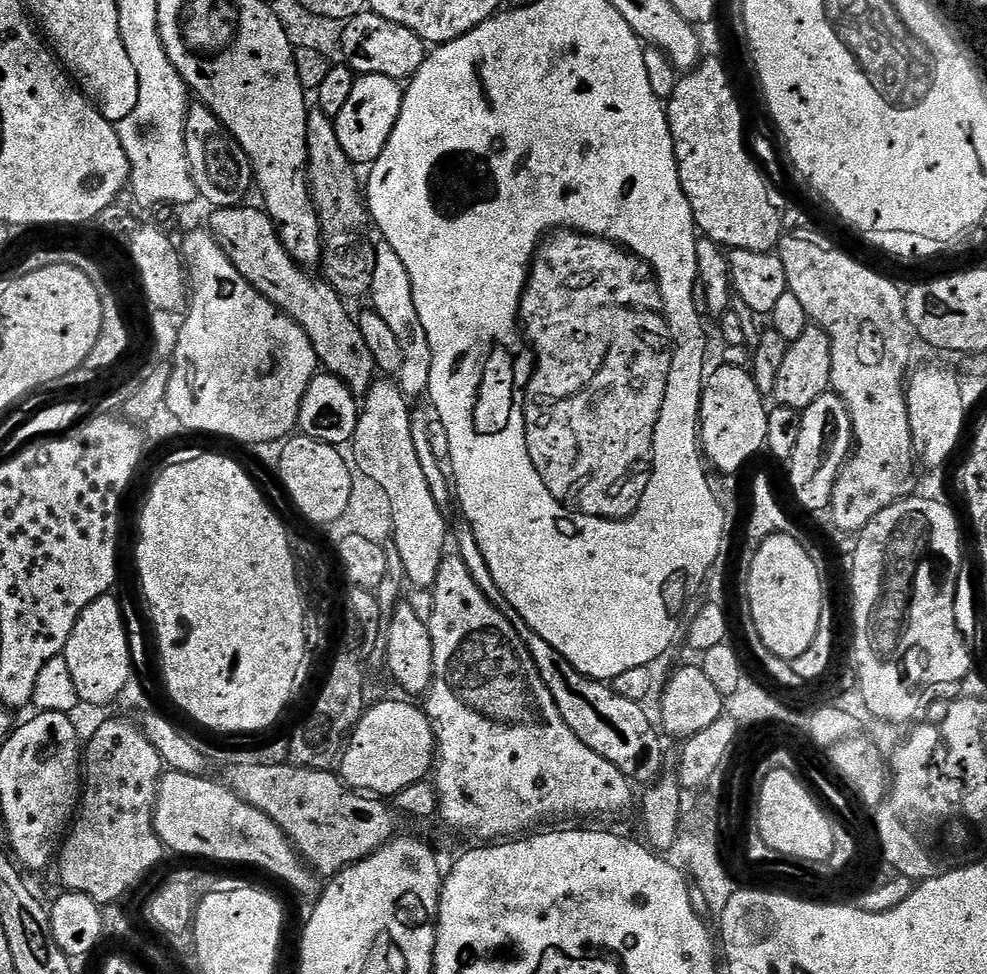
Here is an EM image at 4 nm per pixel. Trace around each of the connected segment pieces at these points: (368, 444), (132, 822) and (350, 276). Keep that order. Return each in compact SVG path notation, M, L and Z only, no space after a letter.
M373 379L362 397L358 426L350 445L357 462L357 470L366 474L371 481L378 482L378 486L390 500L390 510L393 511L390 540L391 543L396 543L395 559L396 556L400 559L413 589L428 590L438 578L438 566L447 549L444 547L450 544L450 524L449 521L444 521L446 512L435 505L429 483L422 474L411 434L412 414L410 401L402 394L395 379Z
M104 720L92 732L82 748L82 791L78 811L58 848L60 880L70 892L86 894L97 904L115 904L166 855L166 849L156 832L156 789L164 763L158 750L150 746L143 727L124 720Z
M312 108L307 116L308 130L308 186L312 203L320 217L322 237L323 279L342 298L369 295L372 287L373 249L352 248L364 240L364 227L369 227L370 217L362 184L356 181L357 169L338 142L333 119L319 108Z

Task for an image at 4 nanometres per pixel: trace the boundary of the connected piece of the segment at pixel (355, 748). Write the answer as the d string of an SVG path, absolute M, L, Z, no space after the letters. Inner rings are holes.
M399 699L369 703L348 737L338 775L349 789L377 798L395 798L406 786L429 779L436 763L436 735L432 723L419 703Z

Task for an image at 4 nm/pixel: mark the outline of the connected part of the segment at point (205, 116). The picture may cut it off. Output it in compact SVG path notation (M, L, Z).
M193 103L192 109L187 109L182 120L182 139L184 141L184 152L188 156L188 169L192 172L192 177L196 183L196 191L201 197L204 196L212 204L217 204L217 209L235 208L243 205L248 196L248 191L253 191L254 177L252 174L252 163L248 160L248 155L244 153L240 145L236 143L232 133L224 127L224 123L211 112L206 104Z

